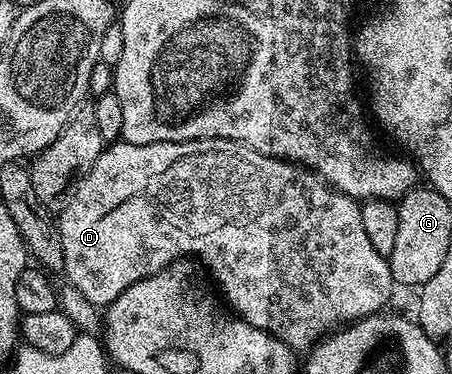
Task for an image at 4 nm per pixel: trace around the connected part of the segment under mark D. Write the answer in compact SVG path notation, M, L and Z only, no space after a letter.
M198 138L188 142L154 142L142 146L116 140L104 149L91 170L78 179L74 192L75 195L66 199L66 206L57 214L59 239L63 249L61 270L62 273L67 273L66 281L73 288L77 288L85 296L85 300L89 300L94 306L100 308L105 308L110 302L117 300L117 296L121 296L125 288L137 284L137 280L152 278L171 263L190 256L200 263L203 261L211 269L216 284L223 289L222 297L225 302L227 297L226 305L238 317L253 324L253 328L261 328L272 334L274 338L280 338L292 350L307 352L316 342L322 342L328 334L340 329L344 324L357 322L361 318L369 317L370 314L380 313L386 307L383 305L390 300L391 293L396 293L397 290L391 275L389 259L381 256L377 248L373 248L369 235L361 225L360 203L356 199L345 196L339 190L328 186L314 170L287 162L283 158L265 156L249 148L244 142L234 142L228 138Z

